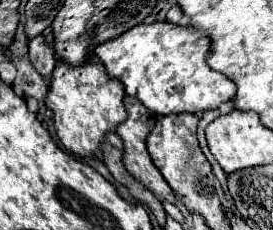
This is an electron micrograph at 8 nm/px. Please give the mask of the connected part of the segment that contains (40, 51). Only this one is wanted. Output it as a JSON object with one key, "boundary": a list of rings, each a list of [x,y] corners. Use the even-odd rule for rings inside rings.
{"boundary":[[[44,35],[32,37],[28,41],[28,53],[30,53],[32,65],[40,71],[40,75],[50,79],[52,77],[52,69],[56,65],[56,57],[54,57],[54,49],[44,41]]]}

